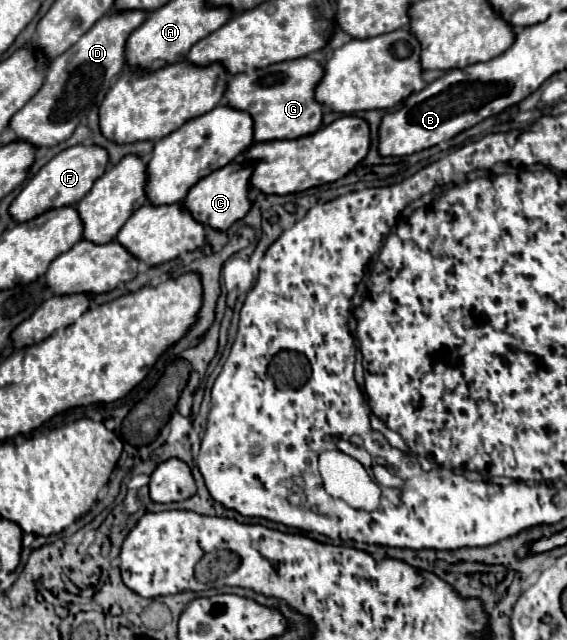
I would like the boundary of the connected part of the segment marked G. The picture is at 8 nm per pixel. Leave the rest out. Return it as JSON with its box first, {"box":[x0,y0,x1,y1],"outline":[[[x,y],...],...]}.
{"box":[226,57,322,141],"outline":[[[310,57],[282,61],[264,69],[232,75],[226,83],[226,103],[246,111],[254,119],[254,141],[298,139],[322,125],[322,105],[314,99],[314,87],[322,79],[322,67]]]}

